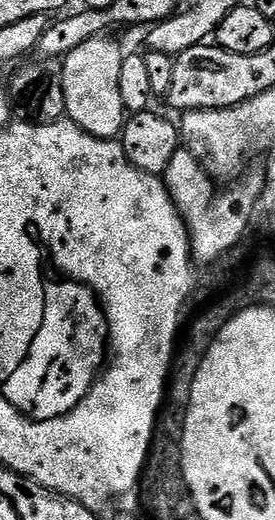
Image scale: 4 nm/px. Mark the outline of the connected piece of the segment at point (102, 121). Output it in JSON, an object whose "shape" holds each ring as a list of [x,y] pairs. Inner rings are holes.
{"shape":[[[98,35],[82,42],[77,49],[63,57],[64,69],[59,69],[62,86],[66,94],[64,111],[86,134],[103,140],[115,140],[124,129],[126,113],[122,106],[122,90],[118,81],[122,78],[122,62],[126,55],[107,35]]]}

